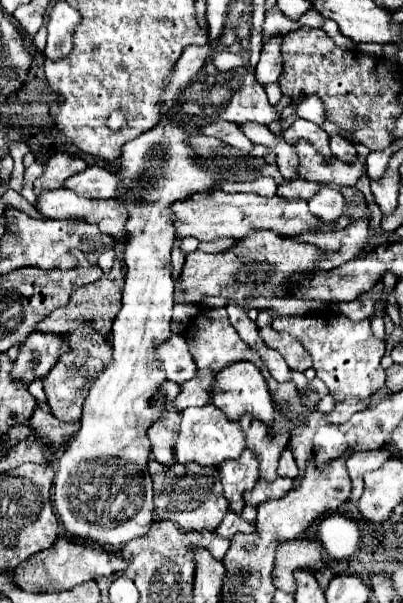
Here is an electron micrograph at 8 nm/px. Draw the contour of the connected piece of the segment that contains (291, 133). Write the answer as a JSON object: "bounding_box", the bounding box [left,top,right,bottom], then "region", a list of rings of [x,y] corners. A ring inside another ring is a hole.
{"bounding_box":[286,119,332,159],"region":[[[296,119],[288,129],[286,129],[286,143],[296,143],[298,139],[306,139],[306,141],[310,141],[322,155],[326,155],[328,159],[332,157],[332,153],[330,153],[330,147],[328,147],[328,133],[322,129],[322,127],[318,127],[318,125],[314,125],[314,123],[310,123],[310,121],[306,121],[306,119]]]}

